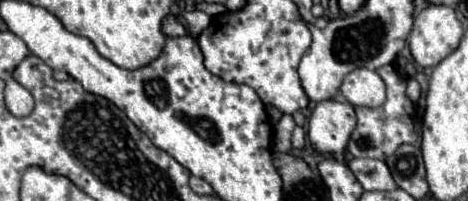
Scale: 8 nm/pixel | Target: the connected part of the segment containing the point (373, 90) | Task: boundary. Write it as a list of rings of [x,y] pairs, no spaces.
[[[365,67],[351,71],[341,85],[341,93],[353,107],[381,107],[385,103],[385,83]]]

